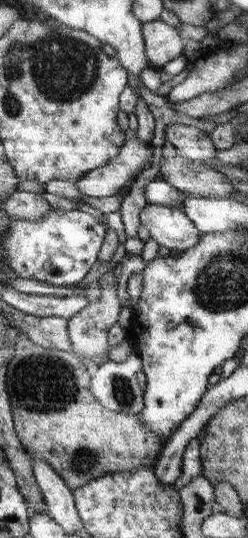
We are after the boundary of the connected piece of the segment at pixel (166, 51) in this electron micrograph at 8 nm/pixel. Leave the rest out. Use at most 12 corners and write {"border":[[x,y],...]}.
{"border":[[160,18],[142,23],[155,69],[181,56],[179,29]]}

